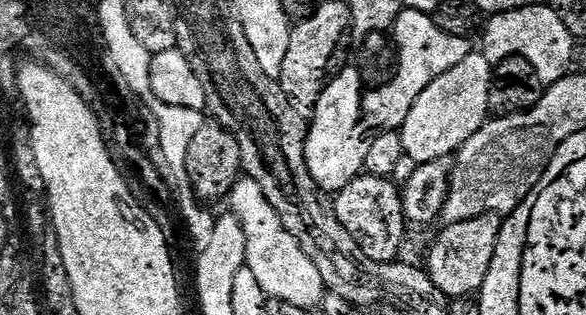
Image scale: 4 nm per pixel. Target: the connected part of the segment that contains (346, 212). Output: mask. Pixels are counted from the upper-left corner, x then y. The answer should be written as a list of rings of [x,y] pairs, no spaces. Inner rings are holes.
[[[364,173],[353,179],[343,190],[336,192],[331,210],[337,219],[351,233],[355,245],[376,263],[391,263],[398,258],[401,242],[405,239],[407,220],[401,205],[398,184],[392,178],[380,179]]]

